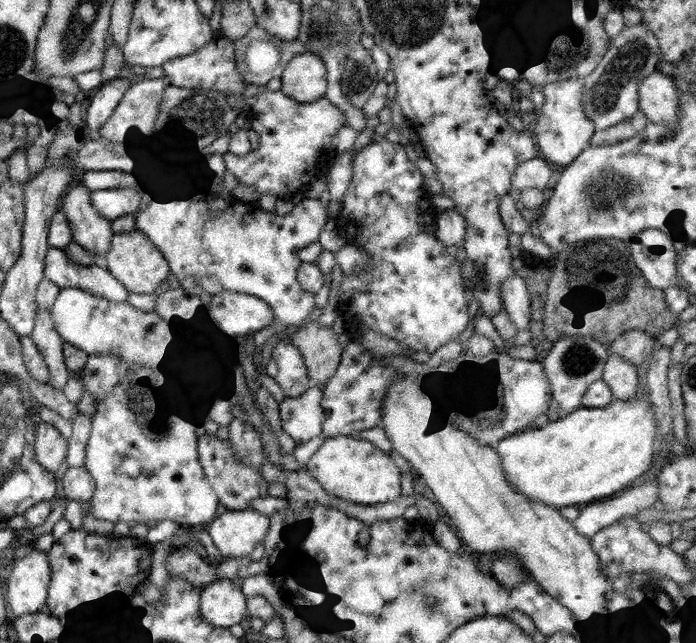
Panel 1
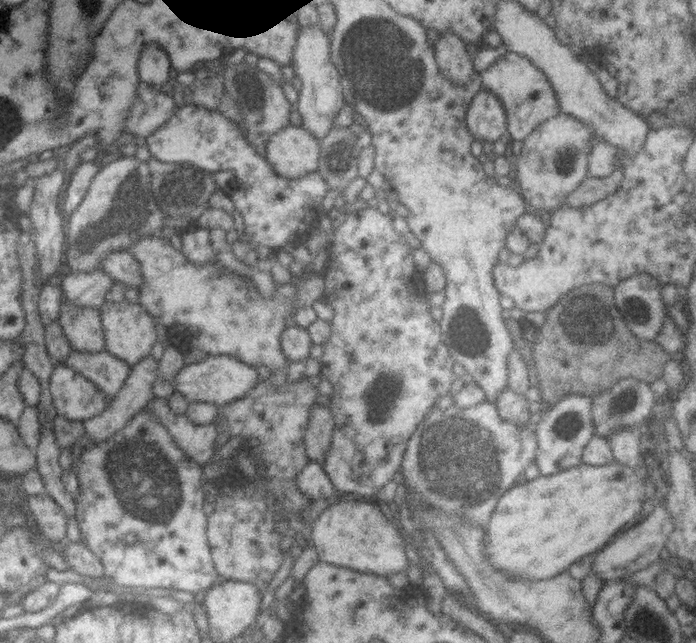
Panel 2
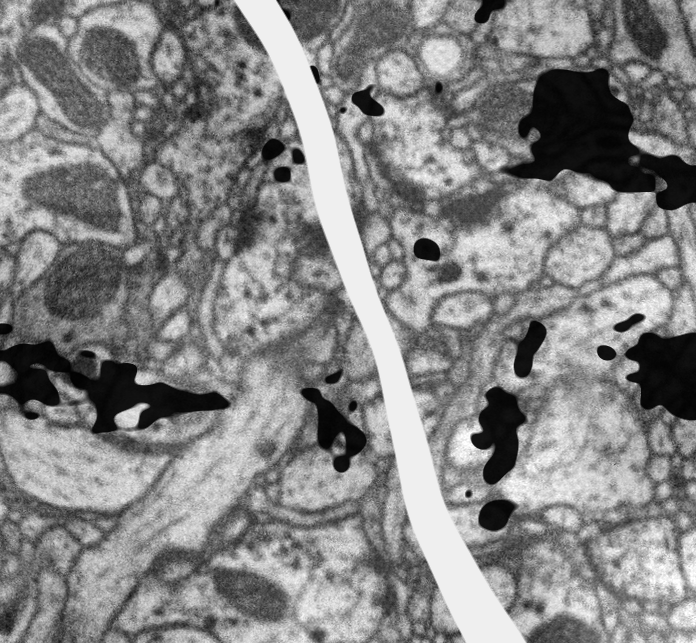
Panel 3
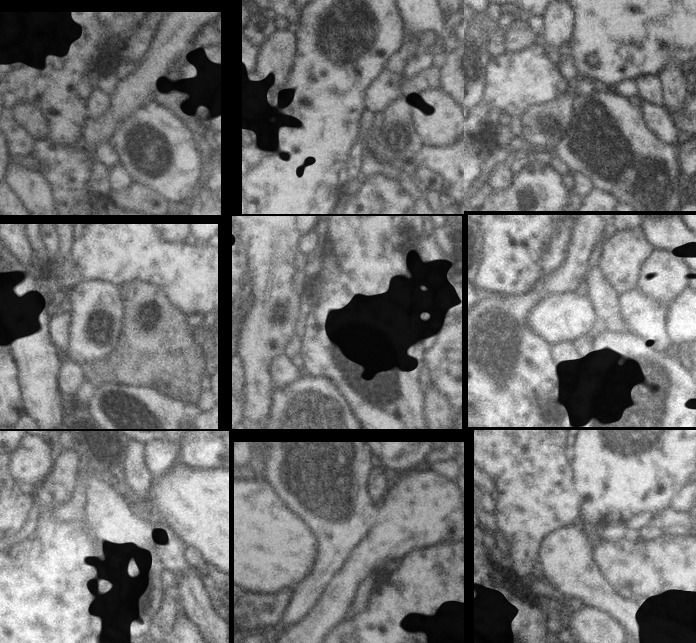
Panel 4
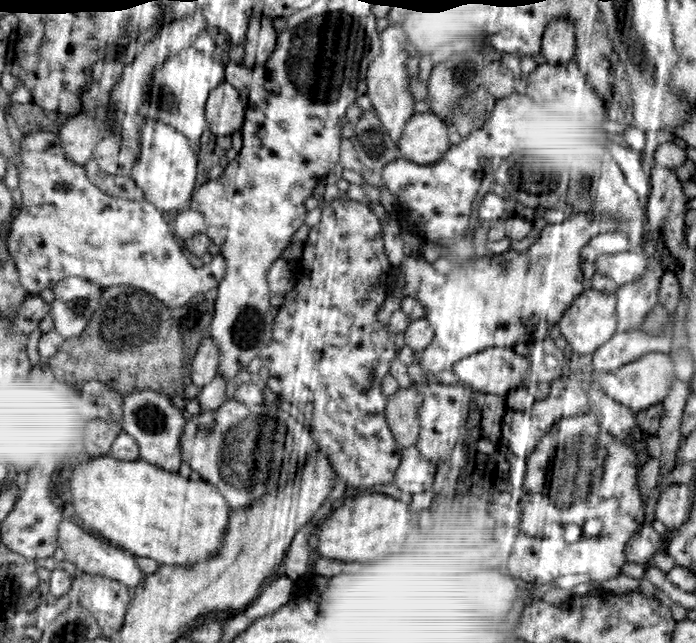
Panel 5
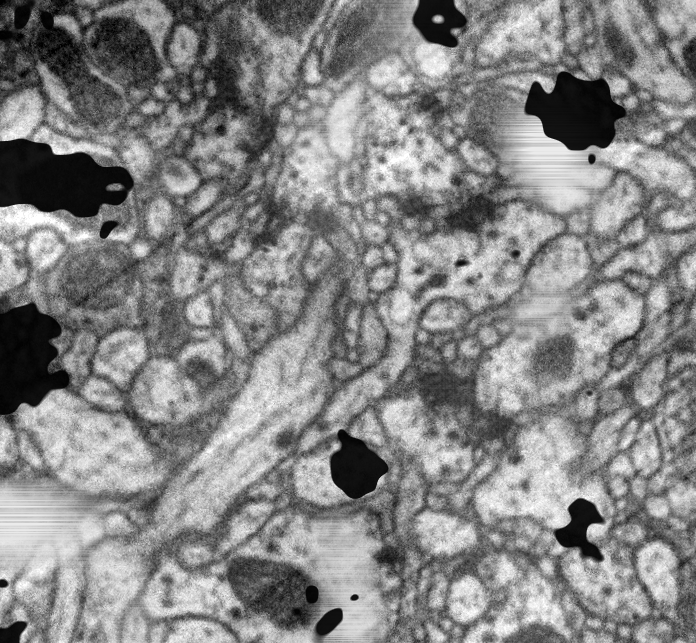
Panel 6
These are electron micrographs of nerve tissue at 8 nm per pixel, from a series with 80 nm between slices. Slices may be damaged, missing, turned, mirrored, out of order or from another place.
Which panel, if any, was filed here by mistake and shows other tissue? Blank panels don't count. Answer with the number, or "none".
none

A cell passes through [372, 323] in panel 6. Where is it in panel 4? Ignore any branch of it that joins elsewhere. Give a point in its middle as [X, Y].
[439, 417]

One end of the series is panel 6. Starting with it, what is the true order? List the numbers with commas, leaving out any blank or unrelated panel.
6, 3, 1, 5, 2, 4

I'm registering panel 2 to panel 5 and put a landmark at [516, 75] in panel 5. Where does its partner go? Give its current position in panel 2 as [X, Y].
[194, 87]

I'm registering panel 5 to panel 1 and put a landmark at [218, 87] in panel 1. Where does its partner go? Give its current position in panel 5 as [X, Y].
[512, 146]

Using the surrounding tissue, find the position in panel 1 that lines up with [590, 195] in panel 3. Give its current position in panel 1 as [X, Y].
[123, 203]

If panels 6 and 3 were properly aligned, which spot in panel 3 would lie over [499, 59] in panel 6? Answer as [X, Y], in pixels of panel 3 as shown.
[513, 53]

